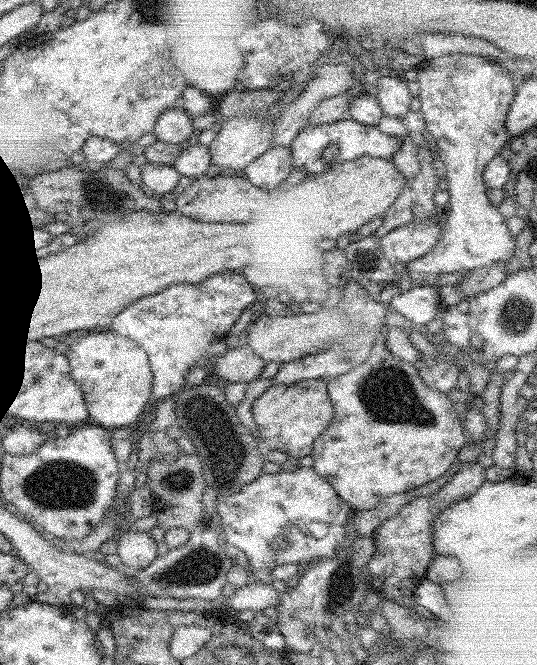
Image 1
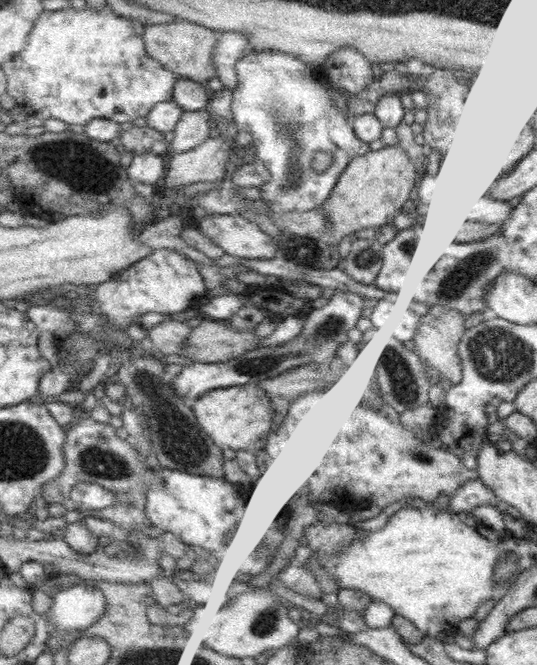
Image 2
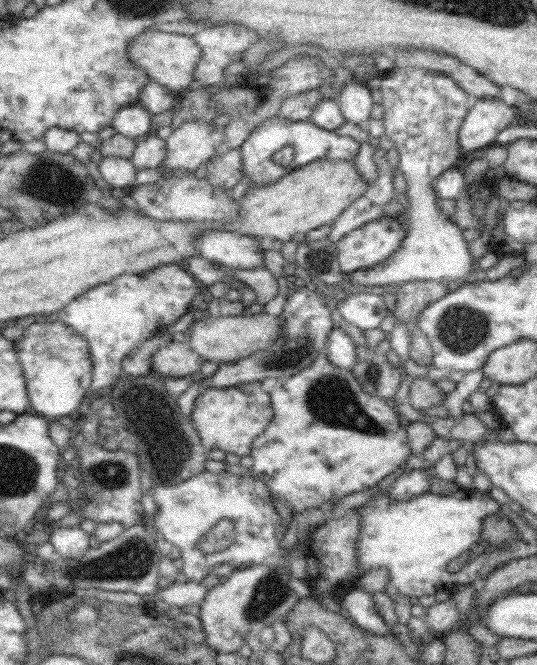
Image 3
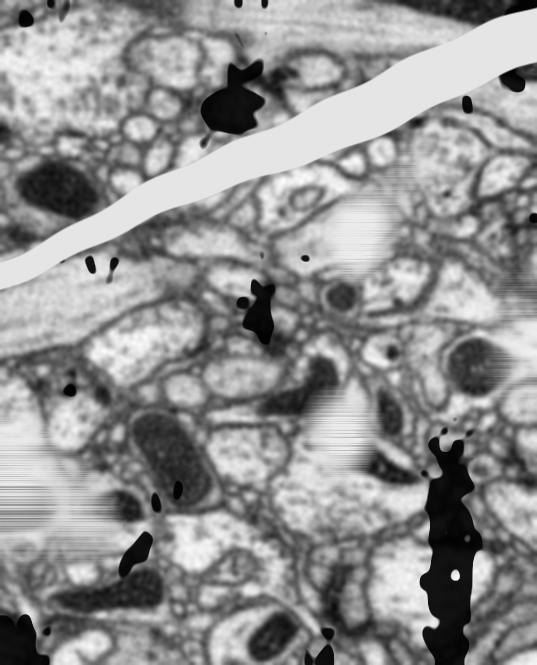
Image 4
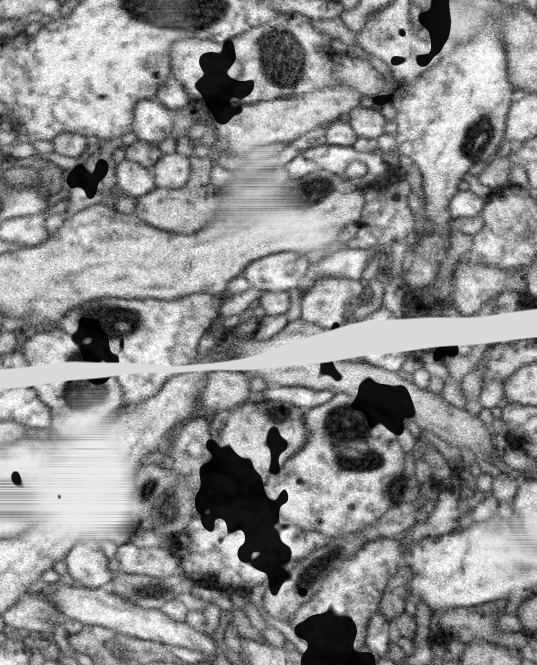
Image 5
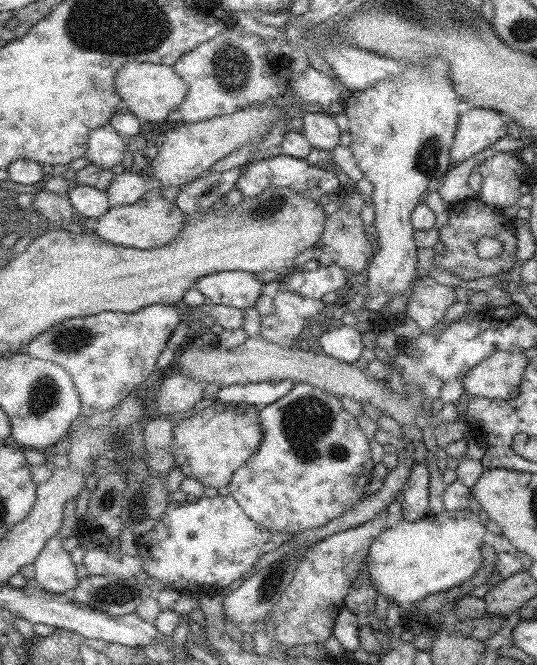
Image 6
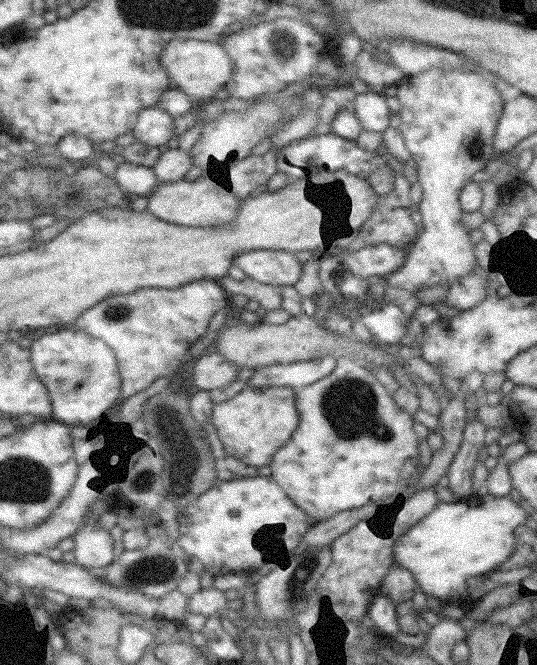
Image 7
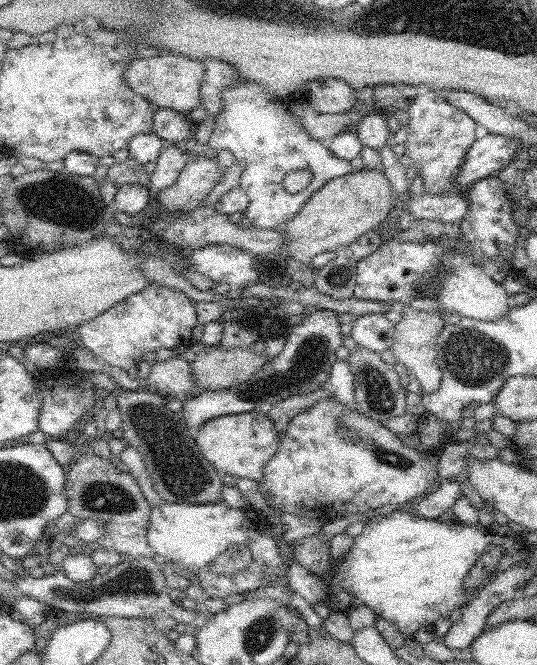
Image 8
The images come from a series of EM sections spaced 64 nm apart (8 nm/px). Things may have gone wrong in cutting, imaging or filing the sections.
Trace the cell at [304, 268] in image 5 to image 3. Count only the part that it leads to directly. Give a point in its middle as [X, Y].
[238, 251]

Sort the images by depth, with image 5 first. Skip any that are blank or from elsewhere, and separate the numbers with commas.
5, 6, 7, 1, 3, 4, 8, 2

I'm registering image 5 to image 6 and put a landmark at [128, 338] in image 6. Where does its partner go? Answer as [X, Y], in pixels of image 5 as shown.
[168, 326]

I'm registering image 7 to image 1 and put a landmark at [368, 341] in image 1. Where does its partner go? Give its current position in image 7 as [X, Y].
[334, 354]

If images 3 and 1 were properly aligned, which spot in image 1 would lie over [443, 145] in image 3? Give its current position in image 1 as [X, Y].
[485, 133]

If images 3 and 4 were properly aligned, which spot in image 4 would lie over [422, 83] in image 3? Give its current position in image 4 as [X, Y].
[448, 132]

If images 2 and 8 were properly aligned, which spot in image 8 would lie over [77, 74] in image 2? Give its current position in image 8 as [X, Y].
[52, 111]

